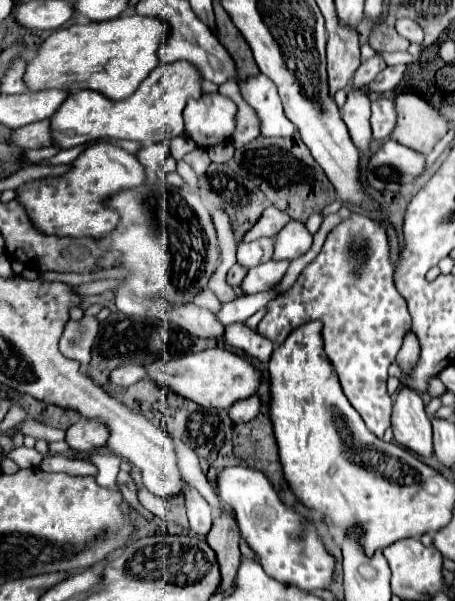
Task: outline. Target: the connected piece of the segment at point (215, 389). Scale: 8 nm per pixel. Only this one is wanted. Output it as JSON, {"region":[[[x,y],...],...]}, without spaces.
{"region":[[[206,349],[168,363],[156,361],[148,367],[148,377],[204,409],[228,409],[232,403],[252,397],[262,385],[262,371],[248,357],[226,349]]]}

